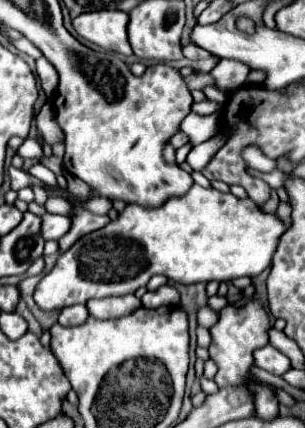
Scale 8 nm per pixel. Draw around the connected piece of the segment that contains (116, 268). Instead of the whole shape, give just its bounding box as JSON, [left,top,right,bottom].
[34,184,288,310]

